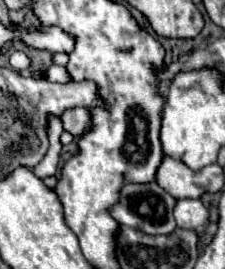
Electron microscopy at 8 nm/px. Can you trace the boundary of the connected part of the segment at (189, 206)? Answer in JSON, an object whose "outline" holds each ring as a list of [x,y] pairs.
{"outline":[[[190,198],[176,200],[174,218],[178,228],[190,228],[202,234],[204,228],[208,226],[208,208],[202,204],[202,200],[190,200]]]}

